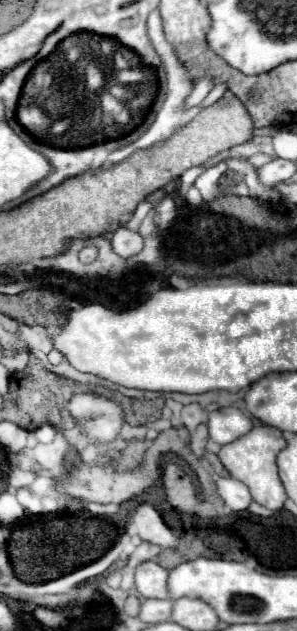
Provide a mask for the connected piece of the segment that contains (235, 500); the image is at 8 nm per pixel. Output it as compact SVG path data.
M231 476L217 480L217 492L233 512L247 510L247 506L251 504L249 488Z

